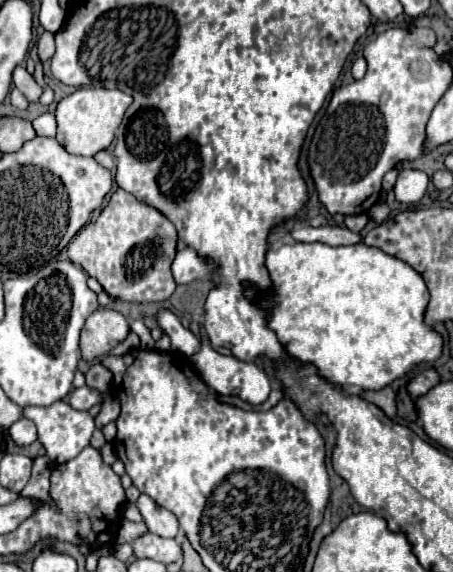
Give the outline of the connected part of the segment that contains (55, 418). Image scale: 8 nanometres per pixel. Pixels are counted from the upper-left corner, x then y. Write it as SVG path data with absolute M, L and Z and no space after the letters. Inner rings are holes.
M56 401L50 407L26 407L24 417L32 419L36 423L38 439L44 445L46 455L57 465L76 457L88 445L88 441L96 429L94 419L88 411L76 411L66 401Z

